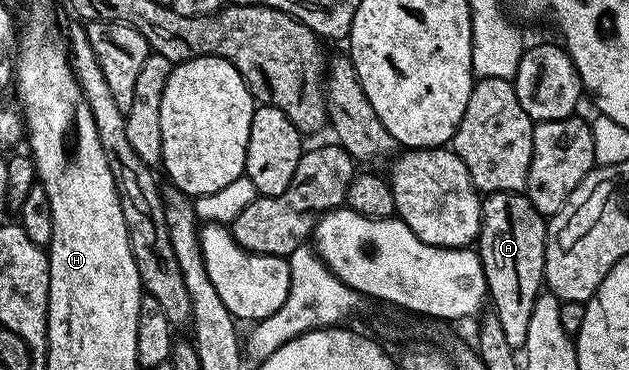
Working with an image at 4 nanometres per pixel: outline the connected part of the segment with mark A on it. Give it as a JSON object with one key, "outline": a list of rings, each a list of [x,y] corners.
{"outline":[[[525,192],[492,193],[482,203],[482,227],[476,242],[476,252],[482,258],[486,291],[492,311],[499,317],[504,329],[504,336],[515,350],[521,350],[528,337],[528,318],[532,315],[532,307],[544,287],[546,272],[546,226],[547,218],[542,216],[536,207],[526,198]]]}

